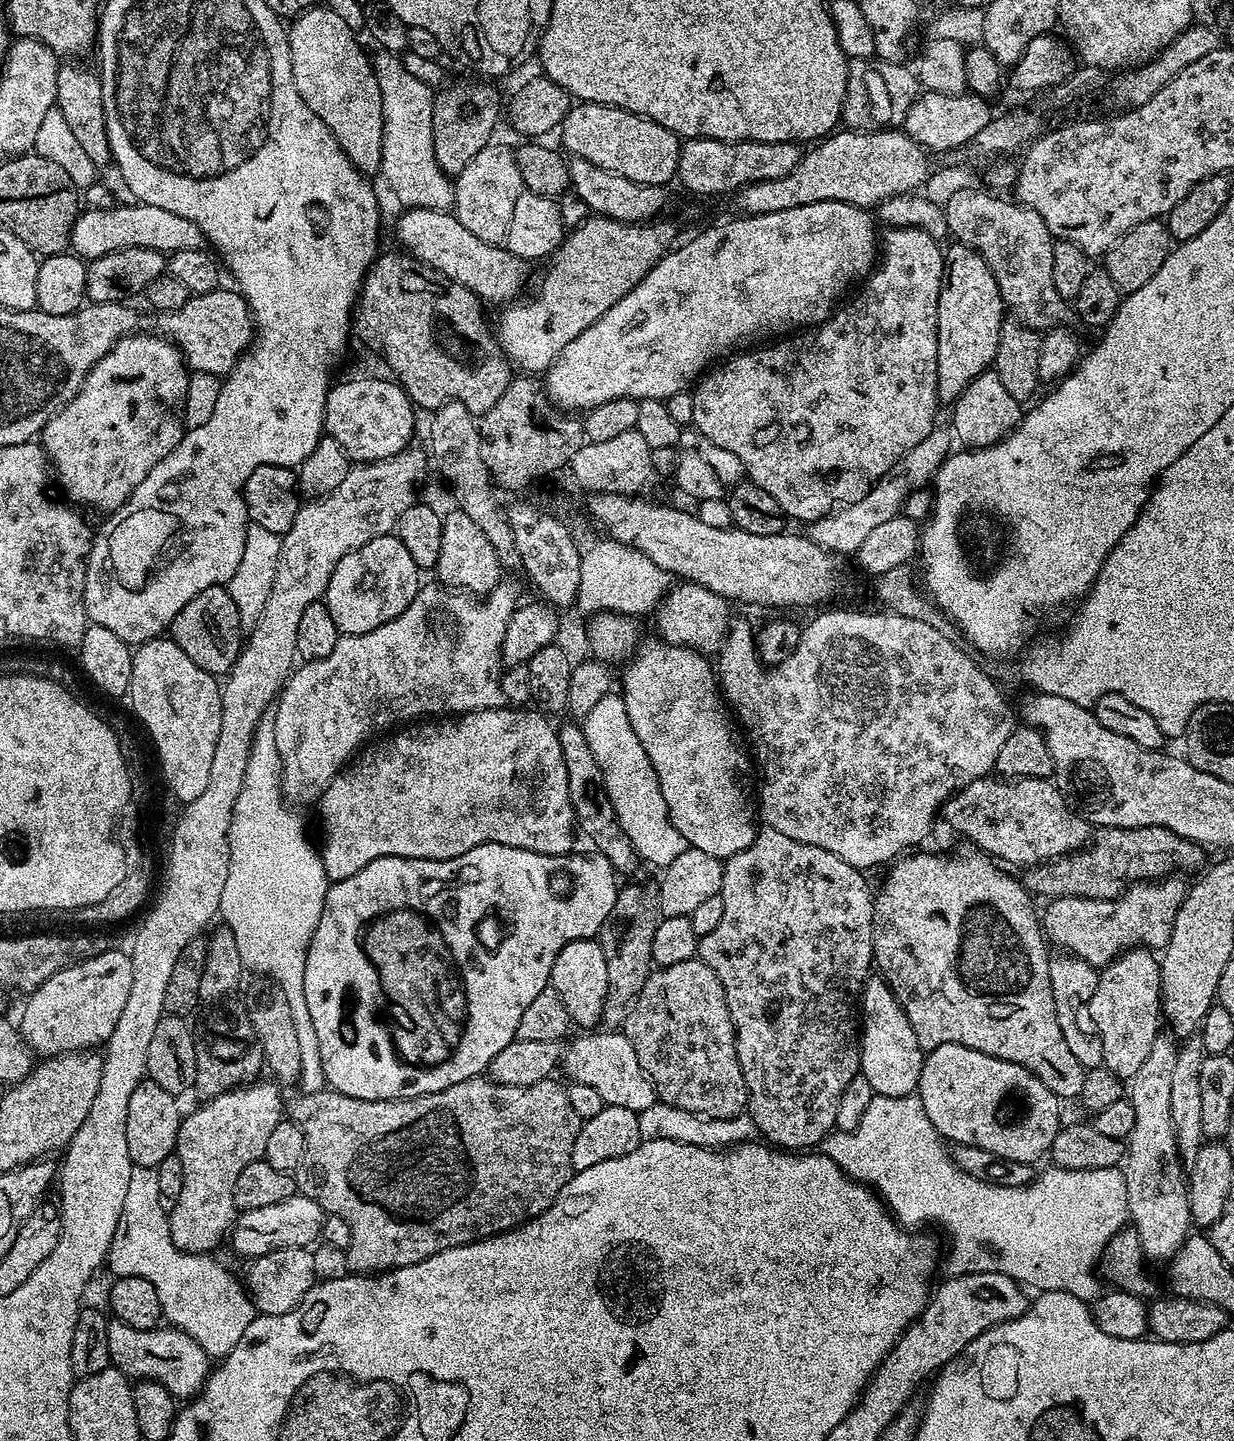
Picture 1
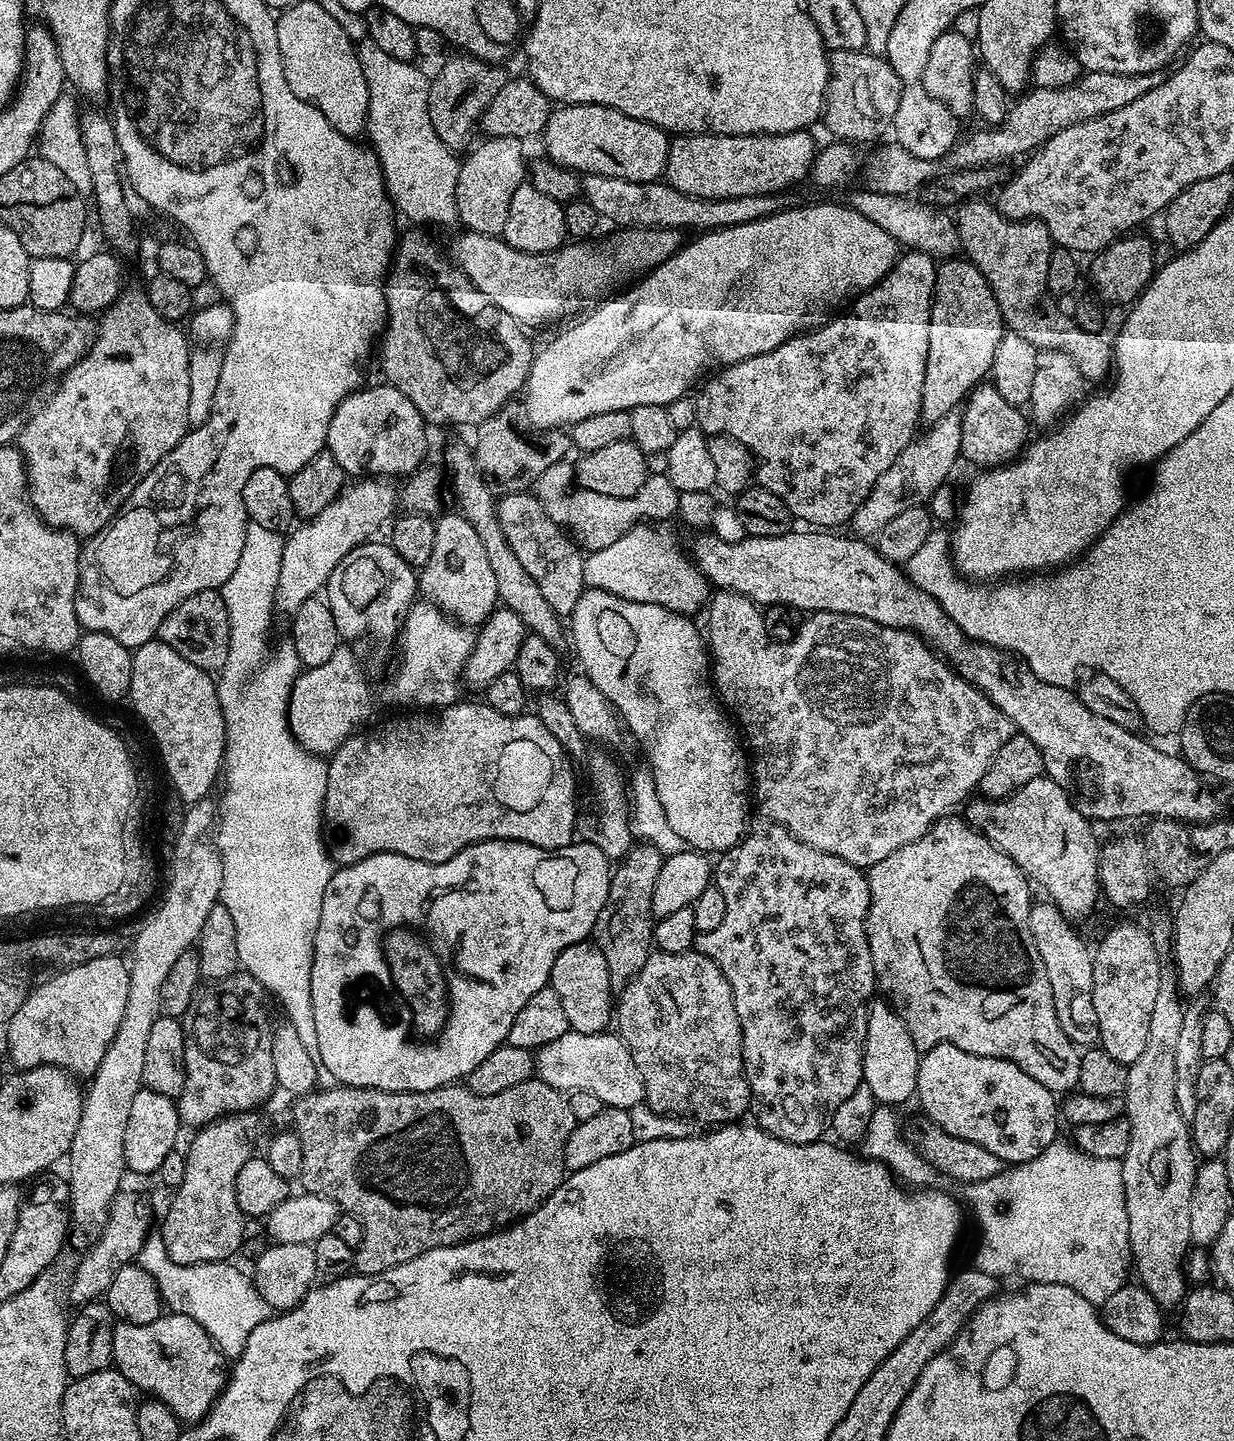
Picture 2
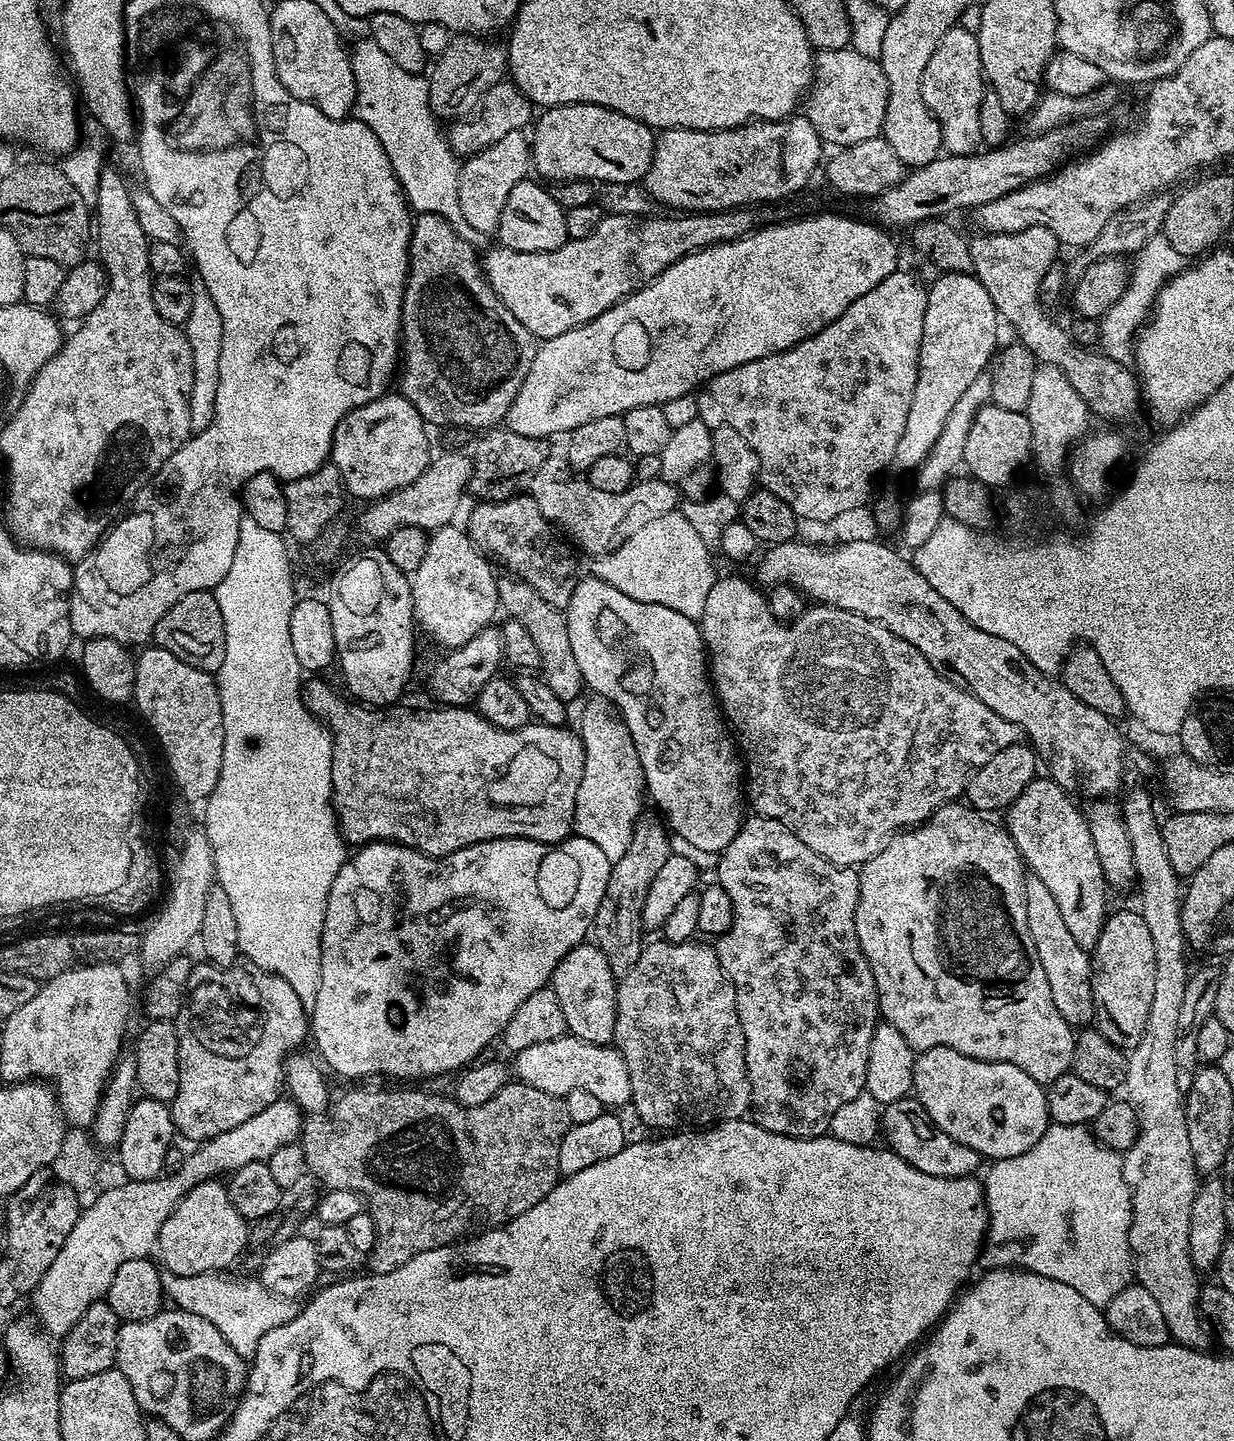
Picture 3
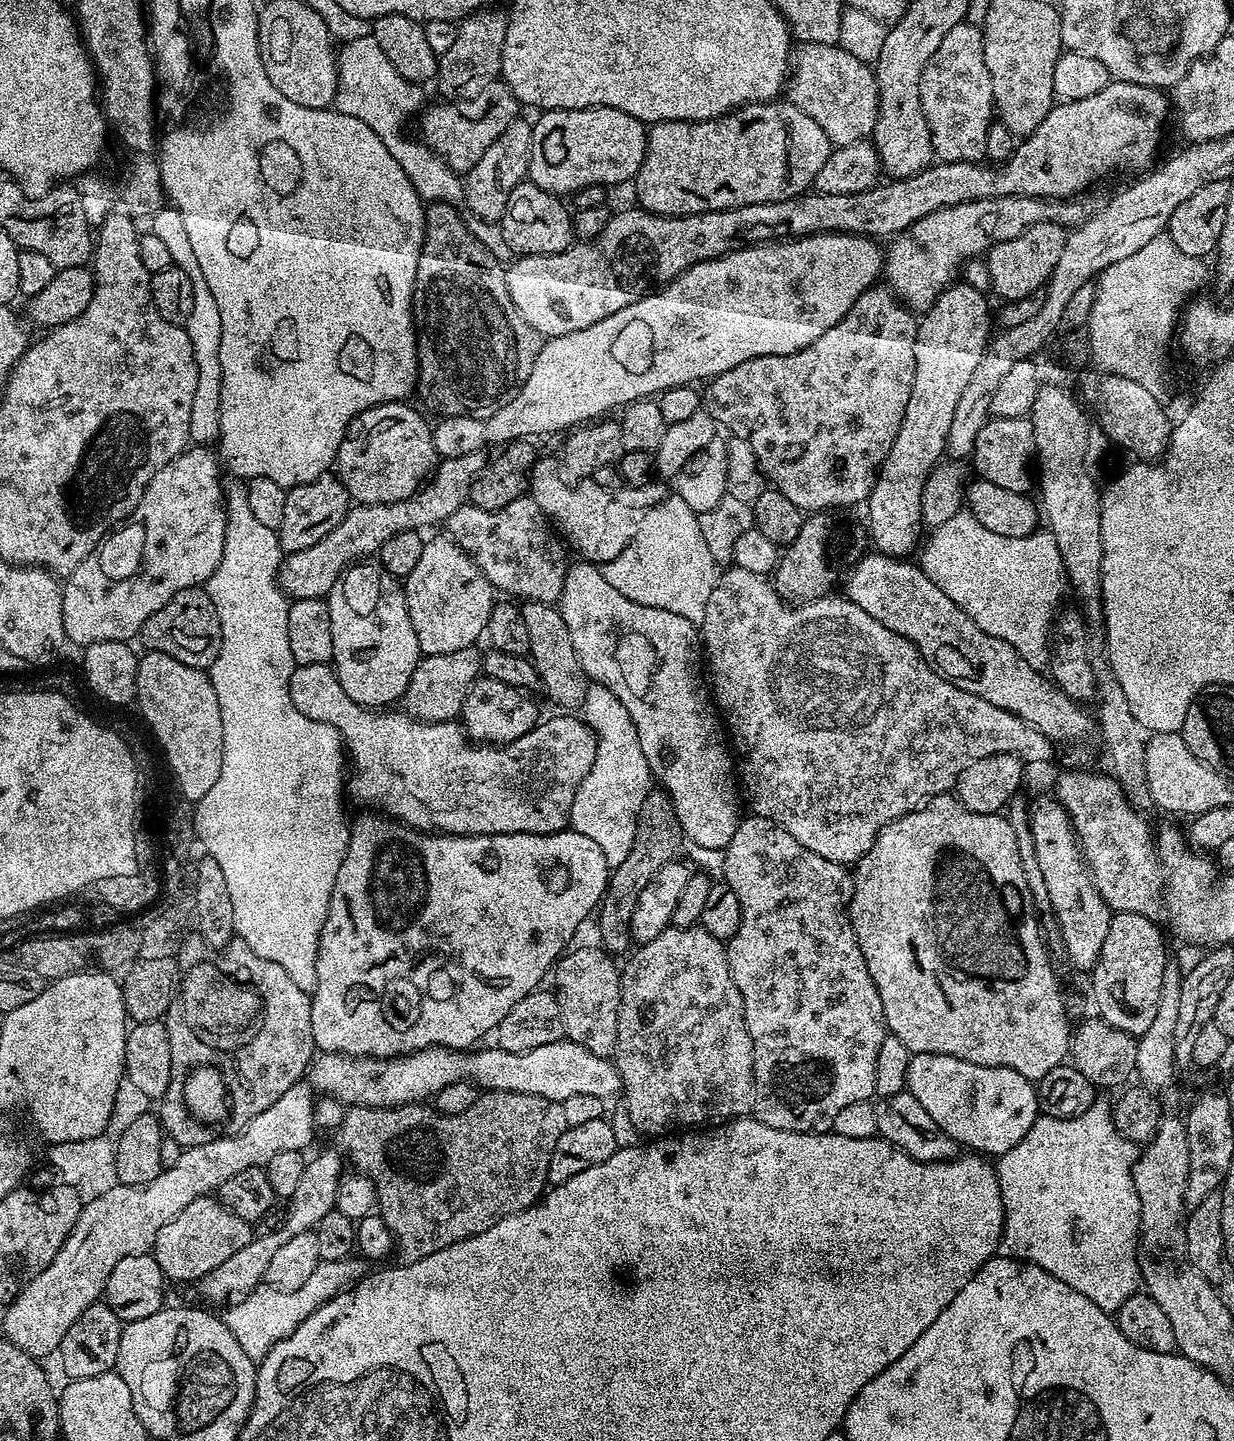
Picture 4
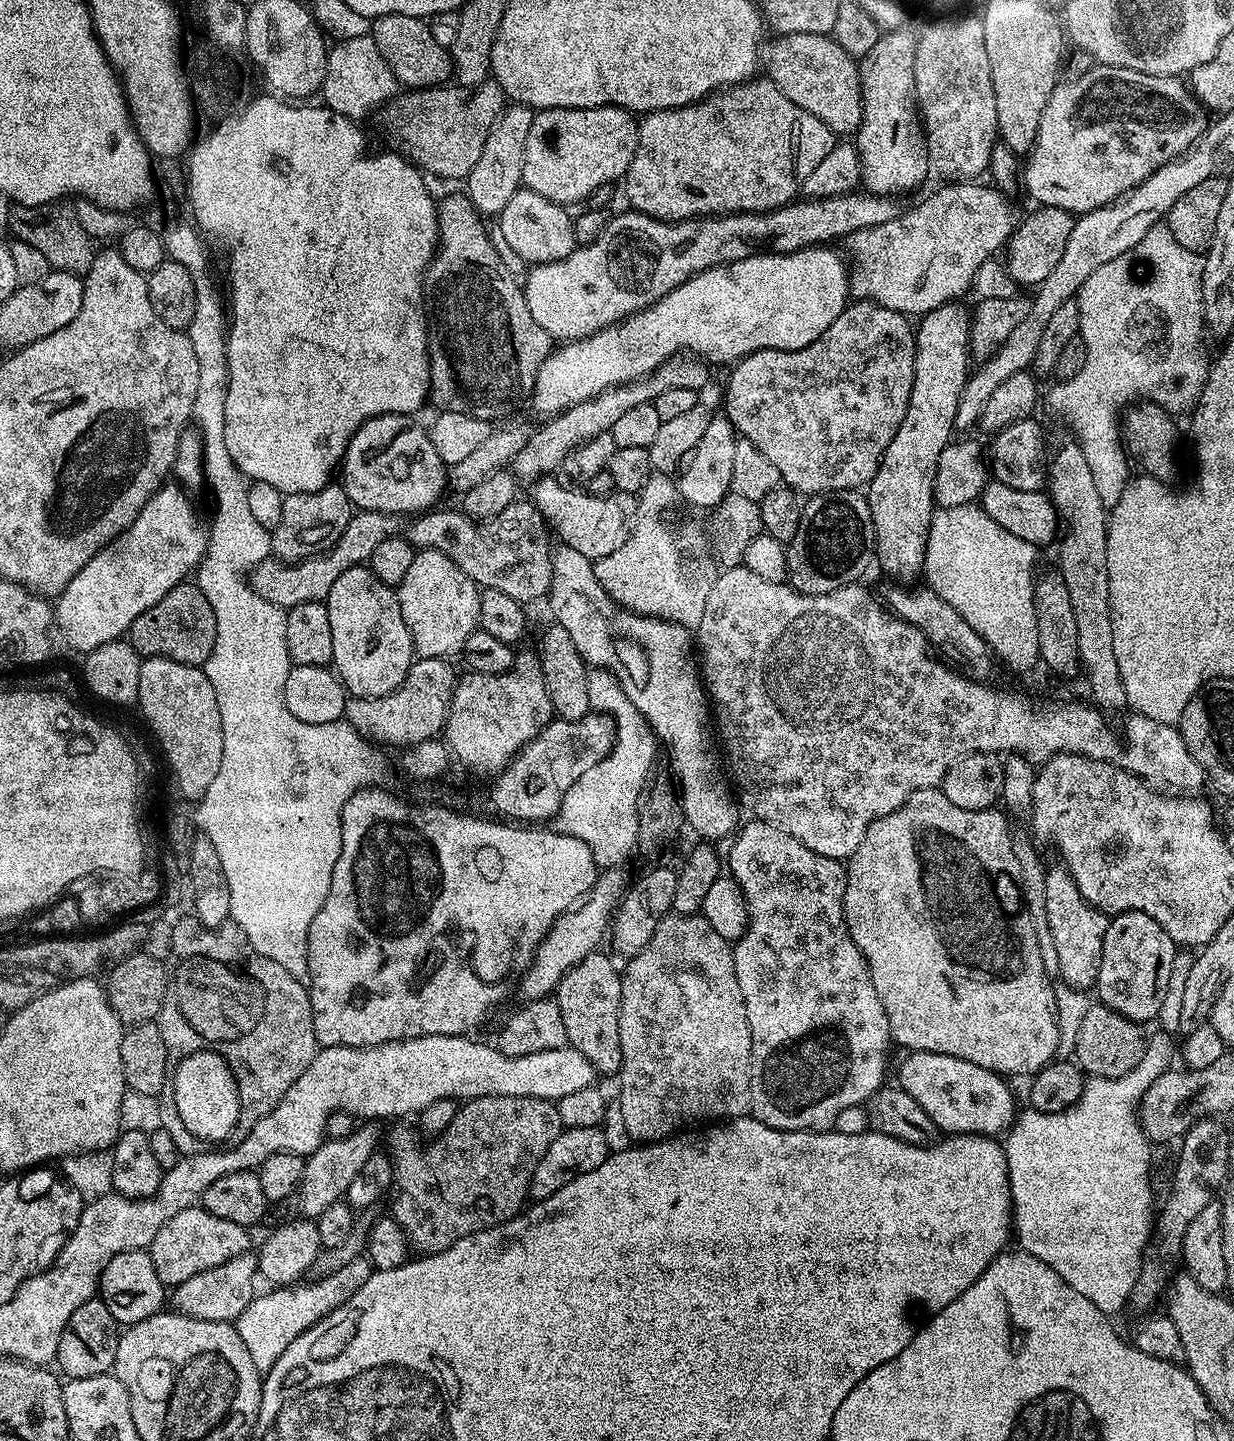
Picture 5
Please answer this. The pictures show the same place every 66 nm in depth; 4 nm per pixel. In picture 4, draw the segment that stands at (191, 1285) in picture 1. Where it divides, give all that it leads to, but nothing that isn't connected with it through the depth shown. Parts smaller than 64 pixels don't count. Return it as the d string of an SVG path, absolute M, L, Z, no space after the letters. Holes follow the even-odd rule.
M356 1254L341 1260L321 1260L314 1274L310 1274L310 1278L306 1278L305 1284L298 1286L298 1290L287 1292L271 1286L255 1288L249 1296L241 1296L239 1300L229 1303L223 1309L222 1318L230 1334L238 1338L238 1346L246 1350L246 1358L259 1362L266 1358L268 1351L279 1340L286 1339L298 1325L306 1322L314 1310L330 1302L339 1292L351 1289L369 1272L369 1261Z

